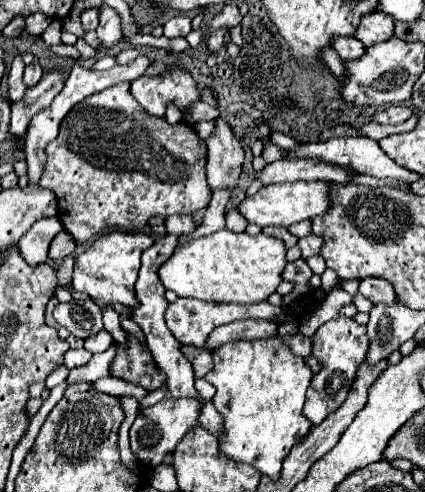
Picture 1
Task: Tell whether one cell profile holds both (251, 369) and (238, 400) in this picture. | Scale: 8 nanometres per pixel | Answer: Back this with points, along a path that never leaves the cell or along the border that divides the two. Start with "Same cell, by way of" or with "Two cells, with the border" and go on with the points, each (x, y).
Same cell, by way of (255, 387)

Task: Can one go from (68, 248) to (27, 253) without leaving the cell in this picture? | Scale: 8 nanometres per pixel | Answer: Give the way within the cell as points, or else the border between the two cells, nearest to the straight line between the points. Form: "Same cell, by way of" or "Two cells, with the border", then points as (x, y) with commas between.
Two cells, with the border (49, 258), (51, 241), (54, 240), (54, 238), (63, 229)

